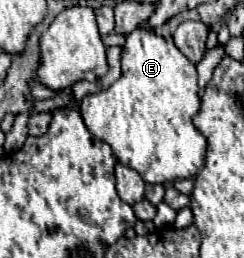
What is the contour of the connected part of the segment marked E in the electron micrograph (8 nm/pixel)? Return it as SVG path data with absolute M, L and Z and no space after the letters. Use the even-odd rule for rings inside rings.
M139 27L125 37L125 45L121 49L121 77L109 89L83 97L79 111L87 129L97 139L111 145L119 163L135 169L145 183L171 183L175 179L195 177L203 167L207 141L191 123L201 105L197 91L195 65L179 53L173 41L167 41L151 29Z

